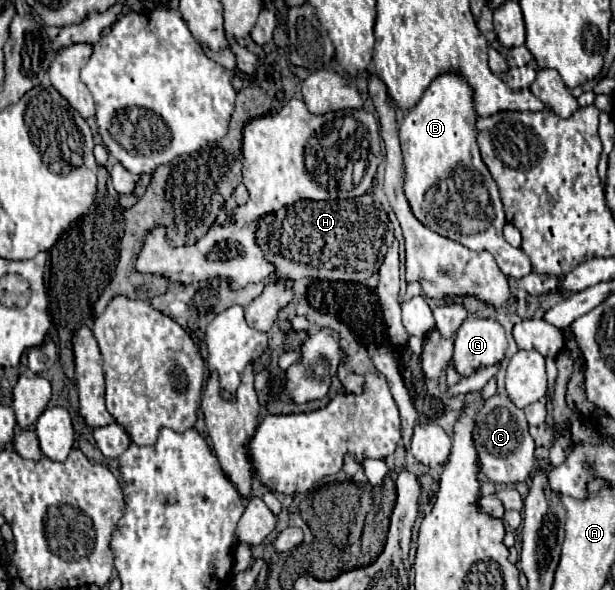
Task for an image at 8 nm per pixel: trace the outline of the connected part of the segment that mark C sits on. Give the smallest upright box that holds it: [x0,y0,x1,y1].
[473,394,535,484]

